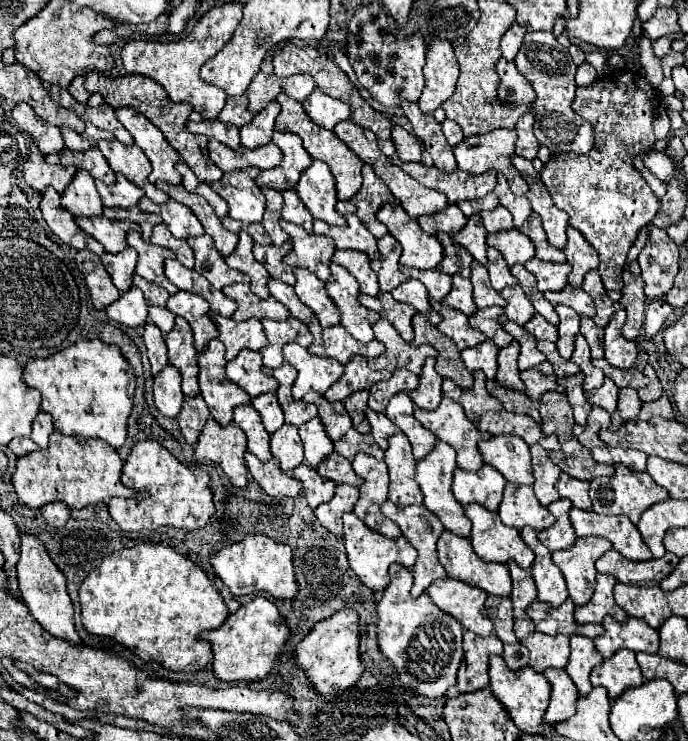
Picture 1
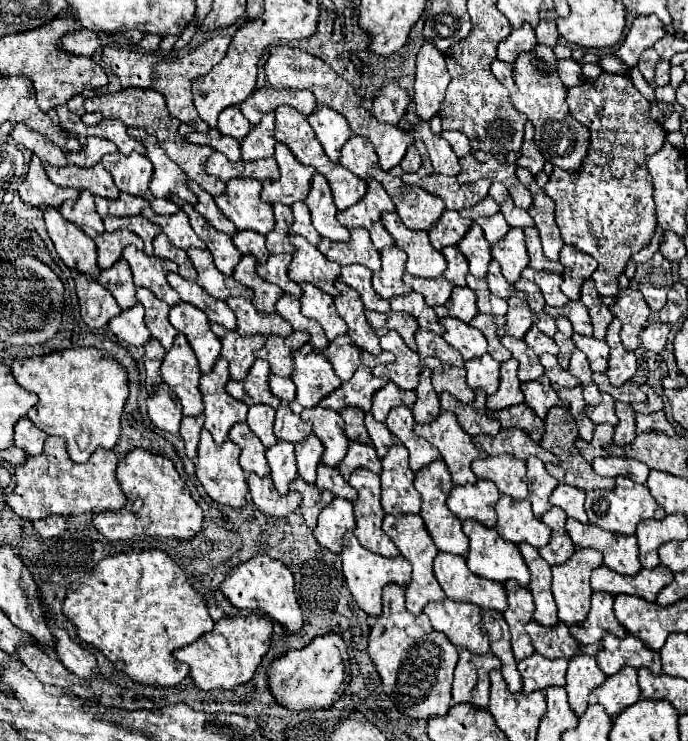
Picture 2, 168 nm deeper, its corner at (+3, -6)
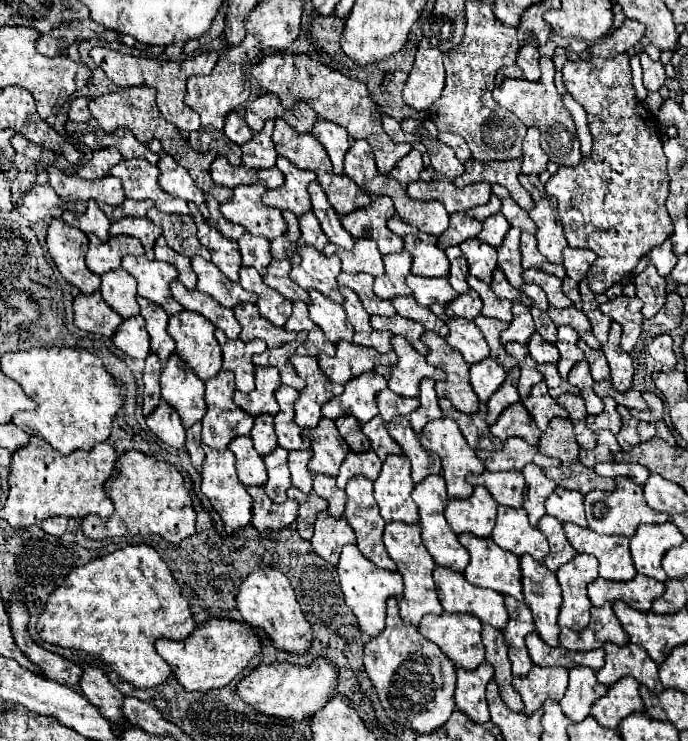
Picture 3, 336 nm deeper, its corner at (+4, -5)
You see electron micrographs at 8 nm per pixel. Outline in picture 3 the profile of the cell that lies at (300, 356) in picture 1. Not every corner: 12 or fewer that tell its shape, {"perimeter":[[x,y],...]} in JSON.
{"perimeter":[[292,355],[306,381],[294,403],[300,427],[316,427],[322,403],[344,387],[320,371],[316,357]]}

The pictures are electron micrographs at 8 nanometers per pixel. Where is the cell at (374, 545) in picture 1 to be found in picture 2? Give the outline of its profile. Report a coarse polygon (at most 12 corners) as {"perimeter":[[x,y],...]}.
{"perimeter":[[343,538],[343,576],[369,616],[381,616],[385,584],[407,586],[411,568],[399,556]]}

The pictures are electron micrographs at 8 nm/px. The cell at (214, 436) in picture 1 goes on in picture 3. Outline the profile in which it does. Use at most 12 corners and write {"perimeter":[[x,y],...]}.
{"perimeter":[[202,443],[202,493],[232,533],[252,519],[252,499],[230,449]]}

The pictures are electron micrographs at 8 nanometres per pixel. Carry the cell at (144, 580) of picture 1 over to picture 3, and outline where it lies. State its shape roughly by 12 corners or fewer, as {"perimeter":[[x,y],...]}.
{"perimeter":[[150,545],[74,569],[38,619],[138,689],[194,629]]}

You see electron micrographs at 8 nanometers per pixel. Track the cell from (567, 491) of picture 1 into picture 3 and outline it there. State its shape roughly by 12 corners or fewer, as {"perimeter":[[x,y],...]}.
{"perimeter":[[556,487],[546,513],[586,527],[584,495]]}

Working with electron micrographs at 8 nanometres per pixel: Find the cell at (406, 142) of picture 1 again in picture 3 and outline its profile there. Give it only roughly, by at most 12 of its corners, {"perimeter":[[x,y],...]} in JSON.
{"perimeter":[[412,149],[392,169],[402,185],[420,179],[422,153]]}

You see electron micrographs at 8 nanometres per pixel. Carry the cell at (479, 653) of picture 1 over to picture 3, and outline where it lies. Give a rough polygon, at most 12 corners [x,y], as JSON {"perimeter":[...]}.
{"perimeter":[[490,663],[456,671],[456,707],[472,721],[490,721]]}

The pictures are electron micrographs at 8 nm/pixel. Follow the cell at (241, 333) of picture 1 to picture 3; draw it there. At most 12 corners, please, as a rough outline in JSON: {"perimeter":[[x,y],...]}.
{"perimeter":[[220,329],[222,367],[236,375],[238,391],[254,389],[252,355],[262,353],[266,343],[230,341]]}

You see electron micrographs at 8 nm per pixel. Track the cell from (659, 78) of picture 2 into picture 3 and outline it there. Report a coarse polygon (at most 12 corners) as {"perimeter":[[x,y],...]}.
{"perimeter":[[640,53],[644,87],[658,91],[664,81],[664,65]]}

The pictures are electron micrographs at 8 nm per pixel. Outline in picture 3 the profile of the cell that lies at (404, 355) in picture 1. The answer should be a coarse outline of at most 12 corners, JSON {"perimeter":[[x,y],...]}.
{"perimeter":[[392,337],[398,363],[376,365],[388,387],[418,397],[424,377],[444,381],[444,371],[426,363],[404,337]]}

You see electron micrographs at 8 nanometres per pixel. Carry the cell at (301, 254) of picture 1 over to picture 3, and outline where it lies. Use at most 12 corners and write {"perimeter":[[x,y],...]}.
{"perimeter":[[300,245],[290,277],[342,303],[336,283],[340,259]]}

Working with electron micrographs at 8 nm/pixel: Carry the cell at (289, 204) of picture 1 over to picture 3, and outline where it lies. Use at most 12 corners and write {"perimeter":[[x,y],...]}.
{"perimeter":[[312,211],[300,219],[298,245],[324,249],[328,237]]}

